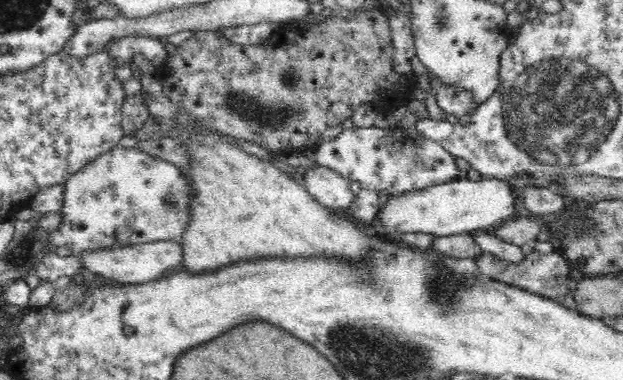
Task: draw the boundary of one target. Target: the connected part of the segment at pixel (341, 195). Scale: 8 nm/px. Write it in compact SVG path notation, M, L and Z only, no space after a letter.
M311 166L303 174L306 191L324 207L348 209L356 194L362 189L356 180L342 177L324 166Z

